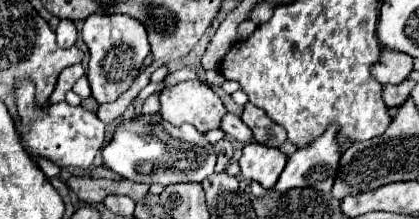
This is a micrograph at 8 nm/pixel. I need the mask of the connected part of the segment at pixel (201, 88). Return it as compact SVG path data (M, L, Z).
M186 80L164 88L160 94L160 116L174 124L192 124L200 132L220 128L226 108L218 94L200 80Z

